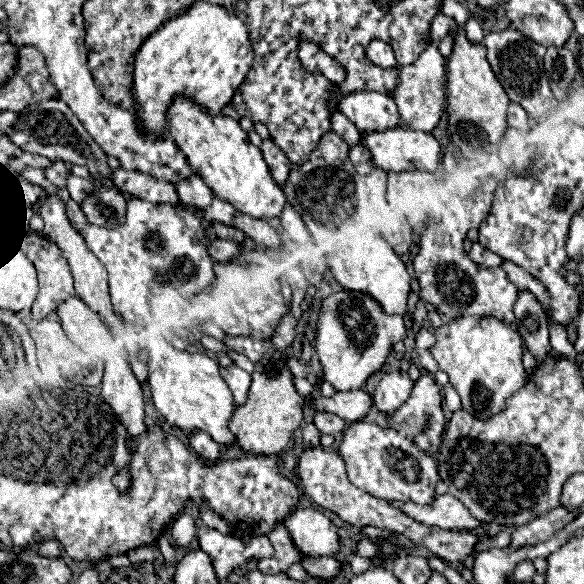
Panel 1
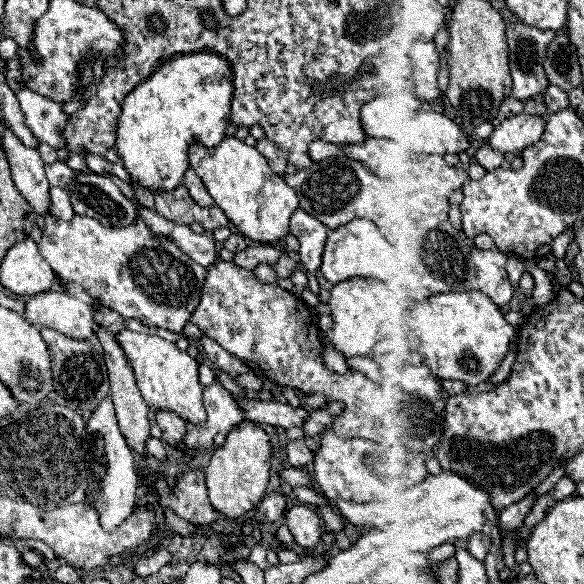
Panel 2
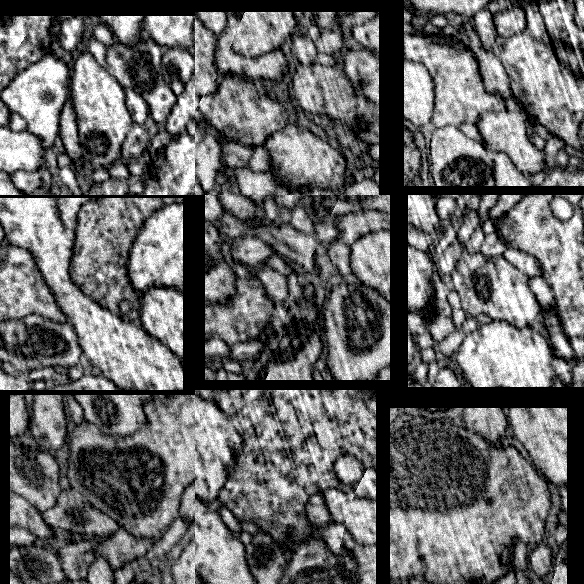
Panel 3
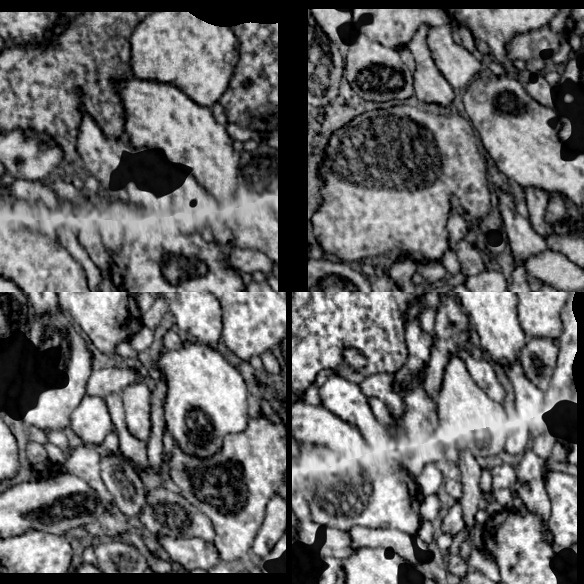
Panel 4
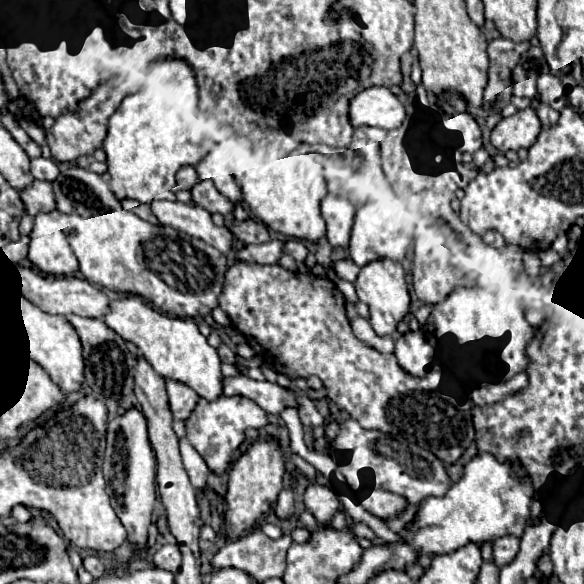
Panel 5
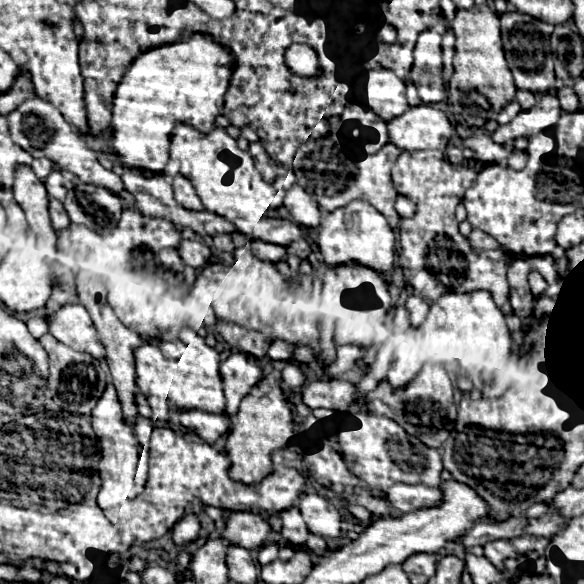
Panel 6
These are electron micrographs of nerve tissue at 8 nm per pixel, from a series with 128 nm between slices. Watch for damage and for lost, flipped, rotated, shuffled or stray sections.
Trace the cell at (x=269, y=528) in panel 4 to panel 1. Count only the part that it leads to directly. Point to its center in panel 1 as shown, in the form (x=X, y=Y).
(x=582, y=488)

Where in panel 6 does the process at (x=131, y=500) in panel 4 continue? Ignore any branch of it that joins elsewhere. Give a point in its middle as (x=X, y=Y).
(x=378, y=450)

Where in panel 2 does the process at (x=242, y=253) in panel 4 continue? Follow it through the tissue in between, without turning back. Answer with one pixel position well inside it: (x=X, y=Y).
(x=201, y=248)

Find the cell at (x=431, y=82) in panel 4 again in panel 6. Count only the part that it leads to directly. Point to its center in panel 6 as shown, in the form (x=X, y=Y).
(x=120, y=453)

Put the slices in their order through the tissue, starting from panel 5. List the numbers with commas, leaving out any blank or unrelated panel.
5, 2, 6, 1, 3, 4

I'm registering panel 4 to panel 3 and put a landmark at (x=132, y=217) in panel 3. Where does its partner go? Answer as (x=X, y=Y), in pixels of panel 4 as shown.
(x=126, y=20)

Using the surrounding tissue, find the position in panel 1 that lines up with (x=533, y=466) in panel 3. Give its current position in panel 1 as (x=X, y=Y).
(x=174, y=432)

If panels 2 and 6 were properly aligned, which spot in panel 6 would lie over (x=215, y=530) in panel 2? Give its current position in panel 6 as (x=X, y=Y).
(x=229, y=510)

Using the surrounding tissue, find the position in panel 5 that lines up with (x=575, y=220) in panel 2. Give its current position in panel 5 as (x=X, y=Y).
(x=581, y=218)

